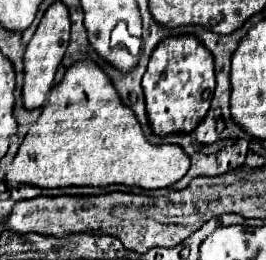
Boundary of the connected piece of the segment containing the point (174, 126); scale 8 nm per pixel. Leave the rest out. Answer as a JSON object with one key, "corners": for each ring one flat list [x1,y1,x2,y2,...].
{"corners":[[179,36,163,40,153,50,151,60,147,64,147,72,143,76,143,90,145,90,147,118,151,130,157,136,193,132,205,118,215,90,211,52,205,46,201,46,195,36]]}

